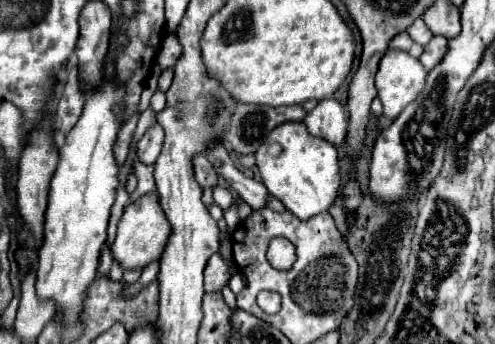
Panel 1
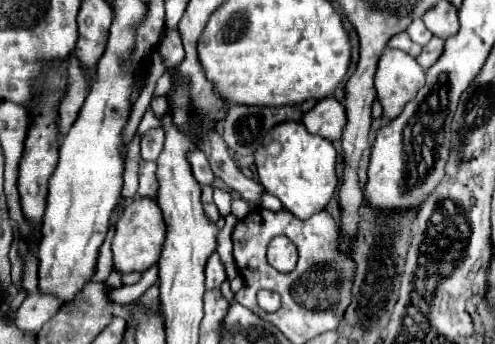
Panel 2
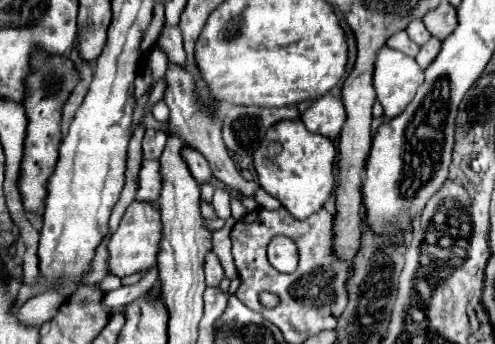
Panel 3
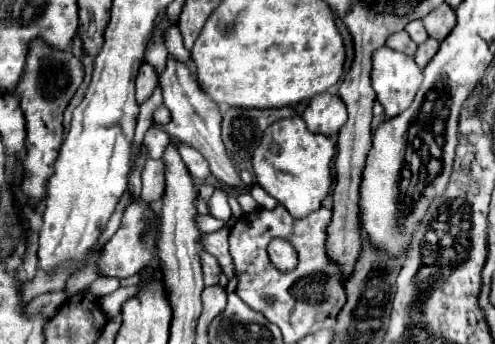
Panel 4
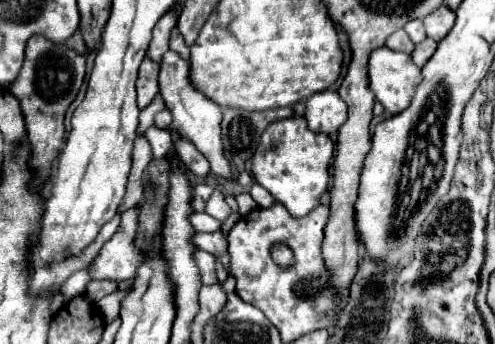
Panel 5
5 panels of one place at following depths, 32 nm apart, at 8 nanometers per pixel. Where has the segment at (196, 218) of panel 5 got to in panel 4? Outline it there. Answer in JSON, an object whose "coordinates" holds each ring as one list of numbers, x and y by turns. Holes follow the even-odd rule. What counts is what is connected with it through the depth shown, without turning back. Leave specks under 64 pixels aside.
{"coordinates":[[196,214,196,226,200,232,216,232,225,226,225,222,208,214]]}

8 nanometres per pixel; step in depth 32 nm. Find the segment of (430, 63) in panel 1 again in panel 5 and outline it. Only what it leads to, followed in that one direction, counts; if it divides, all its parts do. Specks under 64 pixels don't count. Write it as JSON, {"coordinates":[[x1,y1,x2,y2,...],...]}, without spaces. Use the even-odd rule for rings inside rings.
{"coordinates":[[426,38,426,40,422,40,420,44,416,44,416,48,412,50,410,58,412,58,412,62,414,62,418,68,422,68,422,66,430,60,430,56,434,54,434,50,436,50,436,42,434,42,432,38]]}

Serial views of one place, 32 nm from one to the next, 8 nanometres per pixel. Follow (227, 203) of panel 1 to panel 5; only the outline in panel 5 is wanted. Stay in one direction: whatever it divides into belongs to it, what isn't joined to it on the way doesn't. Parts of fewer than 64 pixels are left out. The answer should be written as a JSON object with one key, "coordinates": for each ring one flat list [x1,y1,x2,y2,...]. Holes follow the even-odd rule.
{"coordinates":[[214,190,212,192,212,196,208,198,208,202,206,202,206,208,204,208,204,212,206,214,210,214,212,218,216,218,216,220,226,220,228,216,230,216,230,206,226,204,226,200,224,200,224,194,220,192,220,190]]}

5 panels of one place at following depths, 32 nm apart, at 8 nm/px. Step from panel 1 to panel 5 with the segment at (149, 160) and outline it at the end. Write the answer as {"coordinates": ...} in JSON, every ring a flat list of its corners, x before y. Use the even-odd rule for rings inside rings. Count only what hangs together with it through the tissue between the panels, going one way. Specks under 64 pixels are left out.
{"coordinates":[[150,126,146,130,146,138,152,146,152,152,154,152,154,158,164,158,168,154,168,150,172,148,172,134,168,130,160,130,156,126]]}

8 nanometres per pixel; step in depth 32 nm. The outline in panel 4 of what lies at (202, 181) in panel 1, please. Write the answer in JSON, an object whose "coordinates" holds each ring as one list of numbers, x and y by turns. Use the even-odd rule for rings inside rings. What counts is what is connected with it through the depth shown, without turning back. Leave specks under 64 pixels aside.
{"coordinates":[[180,142,178,144,178,154,182,156,186,168,190,170,192,176,196,176,198,180,206,180,210,176,210,168,208,168,208,162,204,160,204,156,200,152,196,152,190,144,184,144]]}

